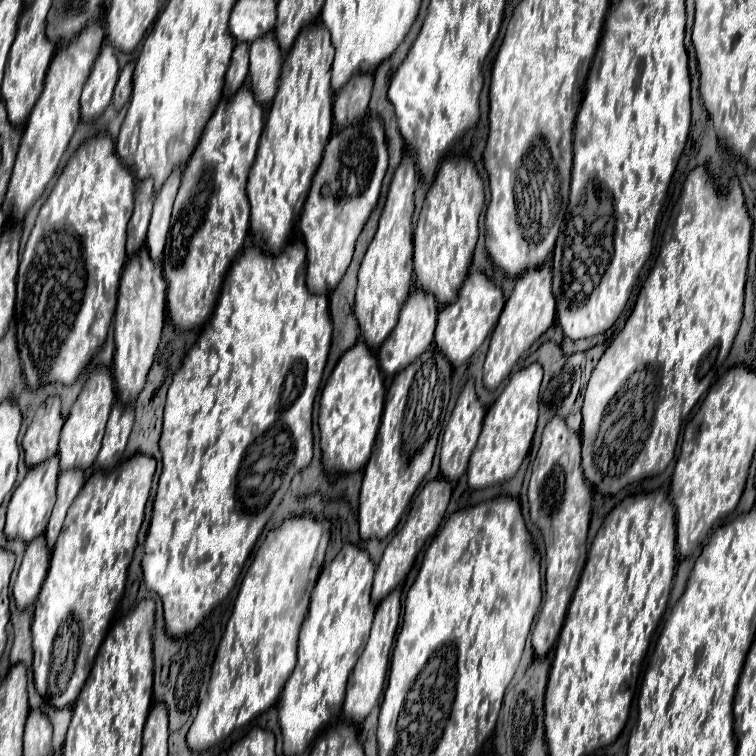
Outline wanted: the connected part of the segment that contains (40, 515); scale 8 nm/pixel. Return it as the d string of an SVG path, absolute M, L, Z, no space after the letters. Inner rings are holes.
M56 456L44 460L42 464L28 470L22 484L14 490L14 494L10 498L10 504L8 504L8 510L6 510L6 528L4 528L4 532L6 532L8 538L20 538L24 542L30 542L45 531L46 522L48 522L50 512L52 512L54 502L56 502L58 474L60 474L60 470L58 470L58 458Z

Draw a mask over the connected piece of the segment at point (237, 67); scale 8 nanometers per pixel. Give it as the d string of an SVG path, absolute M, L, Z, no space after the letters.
M238 42L234 46L230 68L226 72L224 98L232 96L232 92L236 92L236 88L240 88L240 84L244 84L246 74L248 74L248 44L246 42Z

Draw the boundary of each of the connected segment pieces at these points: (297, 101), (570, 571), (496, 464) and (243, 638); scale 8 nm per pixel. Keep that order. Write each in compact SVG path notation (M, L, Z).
M310 24L300 30L296 44L284 60L280 86L272 100L256 160L248 176L246 192L252 210L250 228L264 238L264 244L272 254L282 250L292 220L302 212L312 176L322 160L324 144L332 130L332 58L334 48L330 44L330 32L322 24Z
M554 416L542 432L542 444L530 476L528 500L530 518L540 528L546 542L546 592L532 630L532 646L536 656L546 656L560 634L568 604L586 562L586 534L592 502L592 494L580 466L580 436L570 432L560 416Z
M534 362L534 364L518 370L516 374L512 374L506 388L502 390L502 394L488 408L480 440L468 462L468 486L472 490L480 490L490 484L504 482L518 472L524 456L530 450L532 436L536 430L540 382L542 382L542 366L538 362Z
M310 514L290 516L280 526L272 528L266 538L262 540L258 552L252 558L252 564L240 584L240 592L234 602L232 616L226 624L224 636L220 640L212 676L208 684L208 700L202 700L198 706L198 714L188 732L188 746L190 750L206 750L226 738L232 730L242 728L254 716L266 712L278 700L286 680L290 678L296 666L296 646L302 622L306 620L308 606L310 606L310 592L318 580L324 552L330 540L330 522L324 518L314 518Z

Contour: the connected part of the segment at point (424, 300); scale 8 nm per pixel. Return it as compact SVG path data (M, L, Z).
M420 288L410 292L410 296L406 298L406 302L400 310L398 324L394 326L394 330L390 332L390 336L384 340L384 344L378 350L378 362L386 374L396 374L396 372L404 370L408 364L412 364L412 360L416 360L416 356L420 356L420 352L424 352L432 344L436 316L438 316L438 304L432 294L426 294Z

